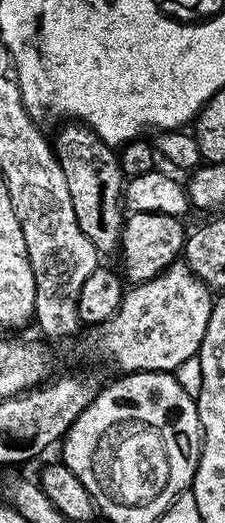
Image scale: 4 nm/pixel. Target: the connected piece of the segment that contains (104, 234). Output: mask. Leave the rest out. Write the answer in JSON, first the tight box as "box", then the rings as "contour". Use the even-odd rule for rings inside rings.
{"box":[54,120,126,255],"contour":[[[68,120],[63,125],[56,138],[54,134],[54,149],[62,176],[66,176],[66,189],[70,192],[70,204],[74,204],[78,228],[86,232],[86,240],[94,244],[97,255],[115,255],[120,249],[126,217],[122,205],[126,179],[120,167],[120,155],[84,123]]]}

